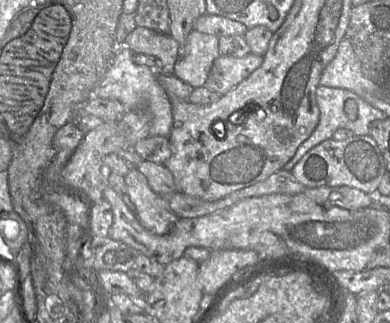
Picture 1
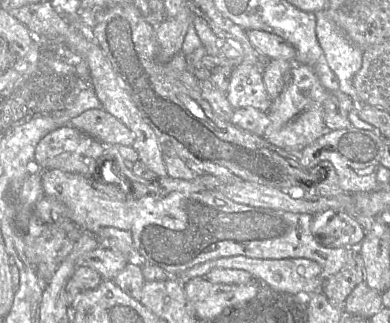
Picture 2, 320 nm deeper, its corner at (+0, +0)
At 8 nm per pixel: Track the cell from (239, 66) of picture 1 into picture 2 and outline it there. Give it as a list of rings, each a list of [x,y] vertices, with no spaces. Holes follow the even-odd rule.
[[[236,61],[226,94],[234,109],[254,107],[266,113],[272,101],[264,84],[263,70],[246,61]]]

